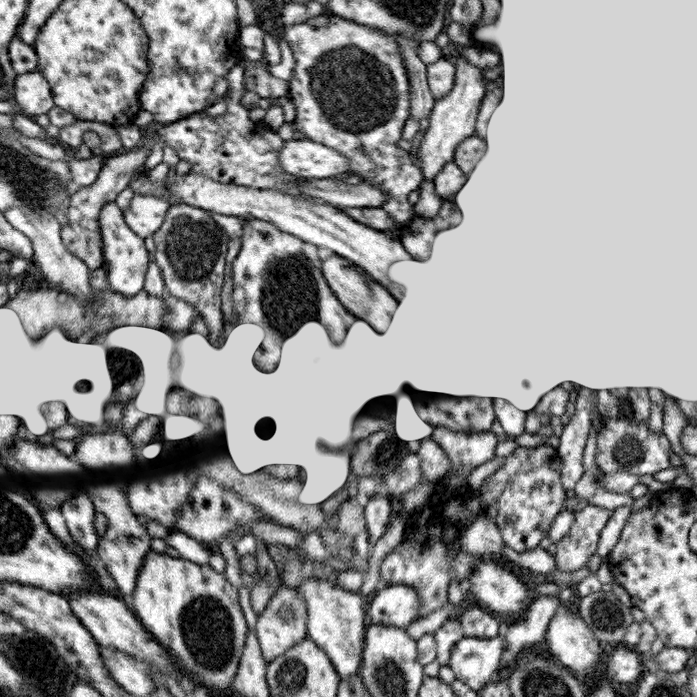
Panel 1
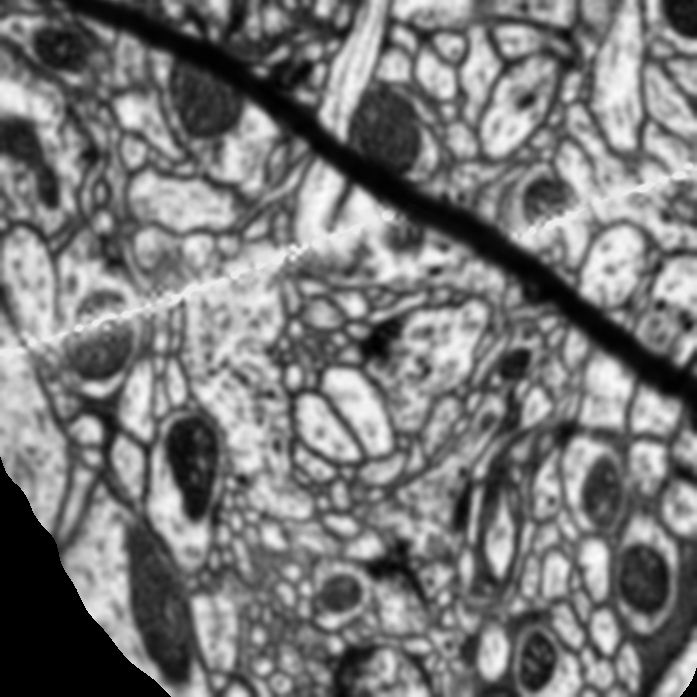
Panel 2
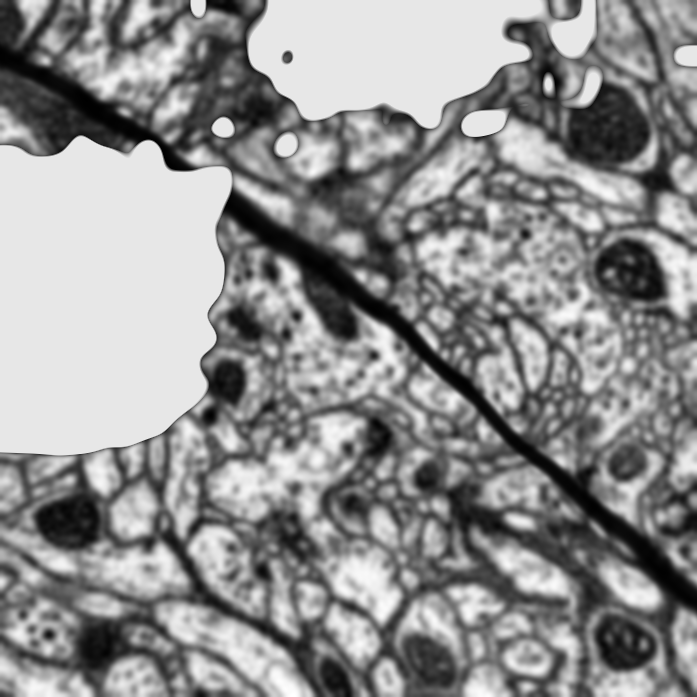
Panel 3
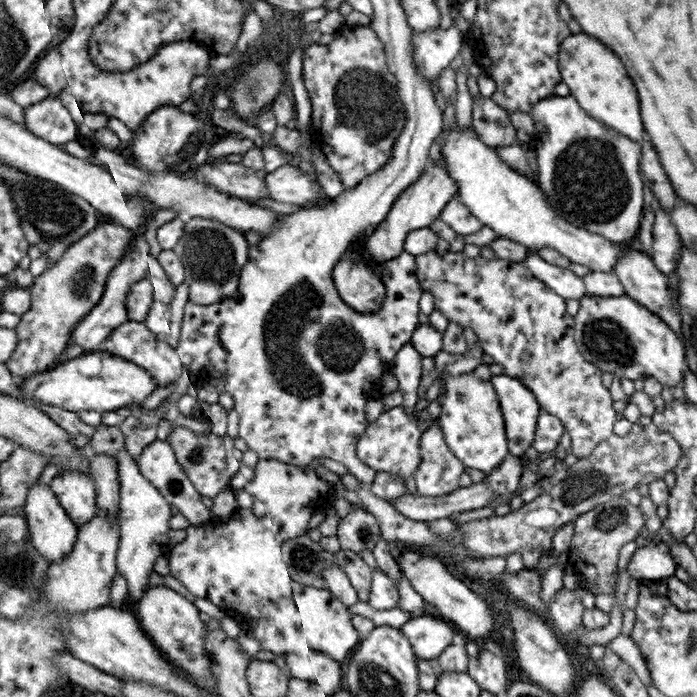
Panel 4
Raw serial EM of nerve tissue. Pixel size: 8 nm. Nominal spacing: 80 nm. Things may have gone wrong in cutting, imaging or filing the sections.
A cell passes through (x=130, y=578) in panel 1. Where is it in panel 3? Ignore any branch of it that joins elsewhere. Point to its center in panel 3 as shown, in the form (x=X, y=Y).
(x=187, y=460)

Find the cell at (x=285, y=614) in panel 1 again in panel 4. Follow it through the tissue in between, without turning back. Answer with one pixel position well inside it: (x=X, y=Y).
(x=267, y=683)

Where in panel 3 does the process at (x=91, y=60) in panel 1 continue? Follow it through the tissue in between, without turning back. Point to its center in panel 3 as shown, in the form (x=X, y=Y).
(x=145, y=73)

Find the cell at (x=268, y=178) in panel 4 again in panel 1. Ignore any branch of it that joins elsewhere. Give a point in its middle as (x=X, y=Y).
(x=304, y=159)

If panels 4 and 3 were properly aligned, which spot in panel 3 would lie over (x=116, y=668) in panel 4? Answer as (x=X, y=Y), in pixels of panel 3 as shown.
(x=160, y=599)

